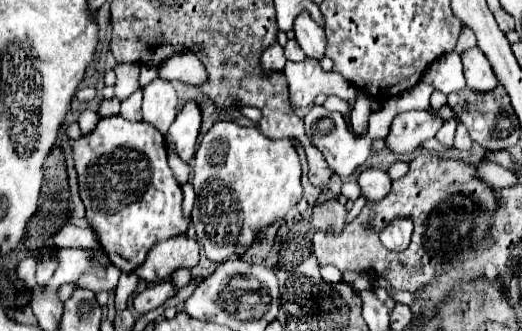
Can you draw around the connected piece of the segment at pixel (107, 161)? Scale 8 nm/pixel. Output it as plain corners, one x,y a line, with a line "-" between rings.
119,115
103,117
93,133
83,135
77,141
71,139
71,147
75,155
75,167
79,173
79,193
87,209
89,225
95,229
103,251
117,269
131,273
141,265
147,251
155,243
187,231
189,219
181,215
183,193
173,177
173,171
167,165
165,139
149,123
129,123

